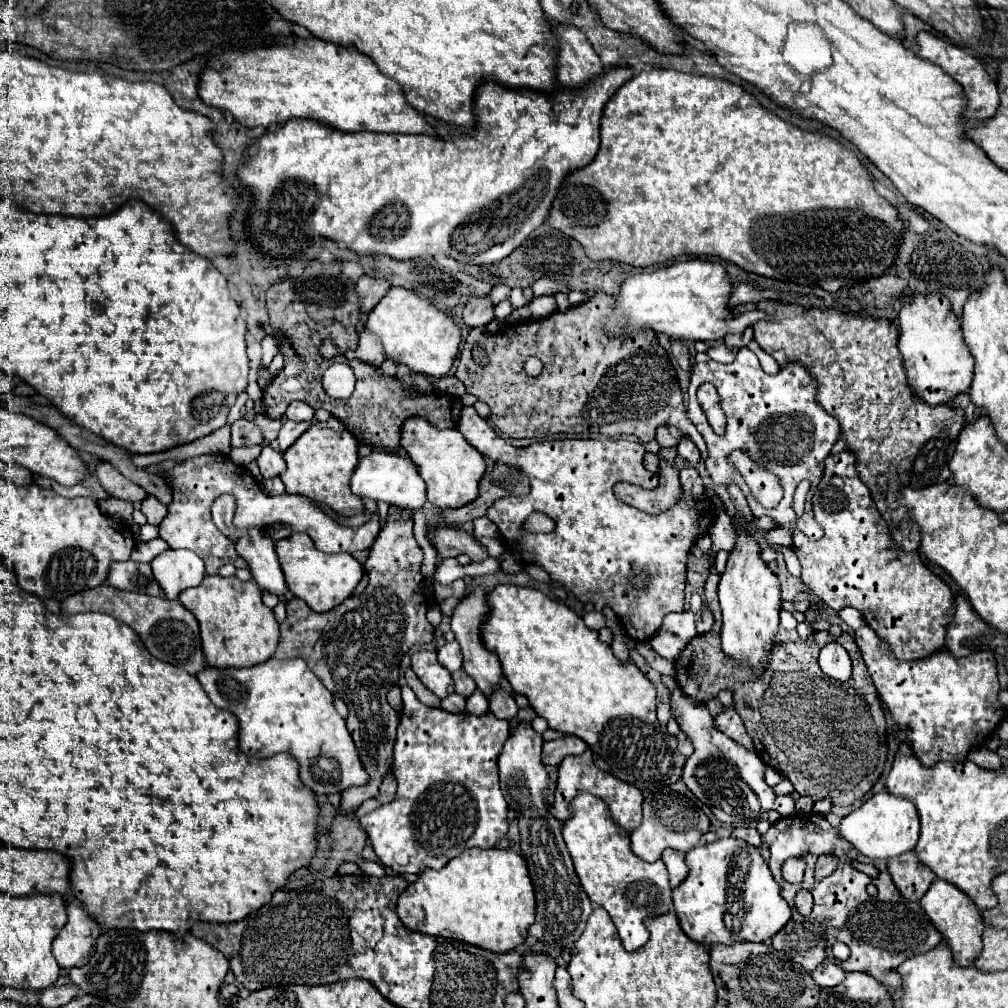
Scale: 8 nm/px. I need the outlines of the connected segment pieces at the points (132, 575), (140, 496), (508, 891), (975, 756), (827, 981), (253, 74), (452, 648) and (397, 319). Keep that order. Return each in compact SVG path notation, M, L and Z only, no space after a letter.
M114 562L108 572L108 584L112 584L118 590L130 590L130 592L144 592L150 596L160 596L162 590L158 582L152 576L150 564L140 562Z
M102 462L98 464L96 468L96 478L100 480L102 488L114 496L114 498L120 498L120 500L128 500L128 502L138 502L138 500L144 500L148 494L136 486L132 480L124 478L112 464L108 462Z
M468 848L460 856L450 860L442 870L422 872L418 880L410 884L408 890L404 890L404 894L398 898L396 912L402 924L414 932L428 936L446 936L504 954L522 946L528 938L528 926L534 922L536 916L536 896L532 894L532 880L528 878L528 868L520 854L498 848Z
M986 746L972 750L972 754L968 754L968 760L972 760L974 764L978 764L980 768L986 768L986 770L1000 770L1002 768L1000 756L996 752L988 750Z
M826 960L824 964L820 964L814 972L812 978L822 986L822 988L832 988L836 984L840 984L846 978L846 972L832 960Z
M280 38L280 44L268 46L260 50L236 50L222 52L220 58L212 58L208 66L200 72L198 80L198 96L204 104L220 110L230 110L234 118L248 126L270 126L284 124L290 118L312 118L326 122L342 132L400 132L400 134L430 134L434 136L434 128L424 120L420 112L416 112L400 90L400 84L392 78L384 76L376 64L360 54L358 50L326 42L320 38Z
M446 642L440 650L438 650L438 662L448 668L450 672L456 672L462 668L462 654L460 654L460 646L458 642Z
M390 288L390 292L376 304L368 316L368 330L380 336L384 352L396 364L406 364L410 370L442 378L450 372L462 342L462 322L456 316L438 310L430 300L418 296L414 290Z

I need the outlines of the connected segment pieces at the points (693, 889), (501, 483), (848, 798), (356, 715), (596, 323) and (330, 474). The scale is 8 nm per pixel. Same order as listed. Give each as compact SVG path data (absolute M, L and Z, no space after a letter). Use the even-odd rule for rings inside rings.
M730 836L698 846L686 854L686 864L690 874L672 890L672 898L680 928L690 940L704 946L764 942L792 918L788 902L780 896L780 884L772 878L758 848L748 842Z
M494 464L492 470L488 470L480 482L480 496L456 510L444 510L436 518L438 522L446 524L462 524L466 520L476 520L480 516L486 516L488 506L492 502L504 498L504 496L526 496L530 492L530 480L524 476L524 472L516 466L508 464Z
M718 510L710 528L712 548L708 560L712 568L704 586L706 606L714 612L716 624L710 632L696 636L686 644L674 662L676 682L696 704L716 698L724 688L734 690L736 712L744 720L746 732L754 742L754 752L762 762L788 778L800 796L810 796L814 800L830 798L834 806L850 806L876 784L888 756L886 718L878 692L858 646L848 632L838 638L828 632L812 632L808 638L796 642L774 642L772 654L768 656L768 670L760 676L754 675L747 663L733 661L720 650L720 574L714 568L714 558L720 550L732 550L736 542L736 532L732 528L730 516L724 510ZM828 642L840 642L848 650L854 664L848 682L836 682L820 670L818 652Z
M388 518L384 522L364 564L370 584L362 594L350 596L340 606L322 614L308 608L300 598L294 598L288 602L288 616L280 624L282 636L274 658L304 658L322 684L336 698L342 698L350 710L346 726L370 774L370 782L342 792L340 814L356 810L364 800L378 796L378 786L394 762L392 750L400 724L400 714L388 704L386 694L398 682L404 652L434 640L434 626L426 620L428 608L420 590L424 554L412 526L414 522L400 522L400 518Z
M596 292L594 298L570 306L564 312L556 310L540 320L526 320L518 324L504 324L498 332L490 334L482 328L472 328L464 350L460 354L456 376L464 382L466 392L486 402L492 410L492 418L488 420L492 428L500 430L506 438L536 438L542 440L546 434L604 434L604 436L636 436L642 442L650 442L656 436L656 428L662 424L676 426L682 434L690 436L698 446L702 458L706 460L706 444L698 434L696 426L688 422L684 398L680 392L680 384L676 378L676 370L668 360L666 350L658 344L656 334L652 330L644 330L644 334L636 334L636 338L620 338L612 334L604 334L604 318L612 314L612 296L604 292ZM480 344L488 352L488 366L476 366L472 360L472 348ZM526 358L538 358L542 362L542 374L532 378L524 370ZM576 406L582 406L582 412L576 412Z
M312 424L284 452L284 460L288 468L280 474L280 478L288 494L300 494L316 502L324 502L342 516L356 516L364 512L364 502L360 502L360 498L356 498L356 494L350 490L350 478L358 462L358 442L348 430L336 432L332 428Z

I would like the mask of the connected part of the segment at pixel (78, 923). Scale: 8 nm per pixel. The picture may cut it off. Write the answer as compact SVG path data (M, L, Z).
M68 904L68 922L52 942L52 954L62 970L86 964L96 948L100 926L76 904Z

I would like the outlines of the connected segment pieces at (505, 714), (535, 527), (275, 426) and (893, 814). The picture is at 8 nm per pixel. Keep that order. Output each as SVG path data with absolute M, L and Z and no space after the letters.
M498 686L498 688L492 692L492 698L488 698L488 700L490 700L490 712L496 714L498 718L504 718L504 720L516 718L518 706L516 706L512 694L506 692L502 686Z
M532 514L524 522L524 530L528 530L528 532L546 532L552 528L554 528L554 522L546 514Z
M256 416L254 422L260 426L260 430L264 432L264 440L266 442L272 442L276 438L276 434L280 432L280 426L283 425L283 420L281 419L272 419L268 416Z
M878 792L870 800L866 800L858 810L842 818L840 836L846 838L858 852L868 858L892 858L900 856L908 850L914 850L920 836L920 816L916 806L908 798L894 796L890 792Z

